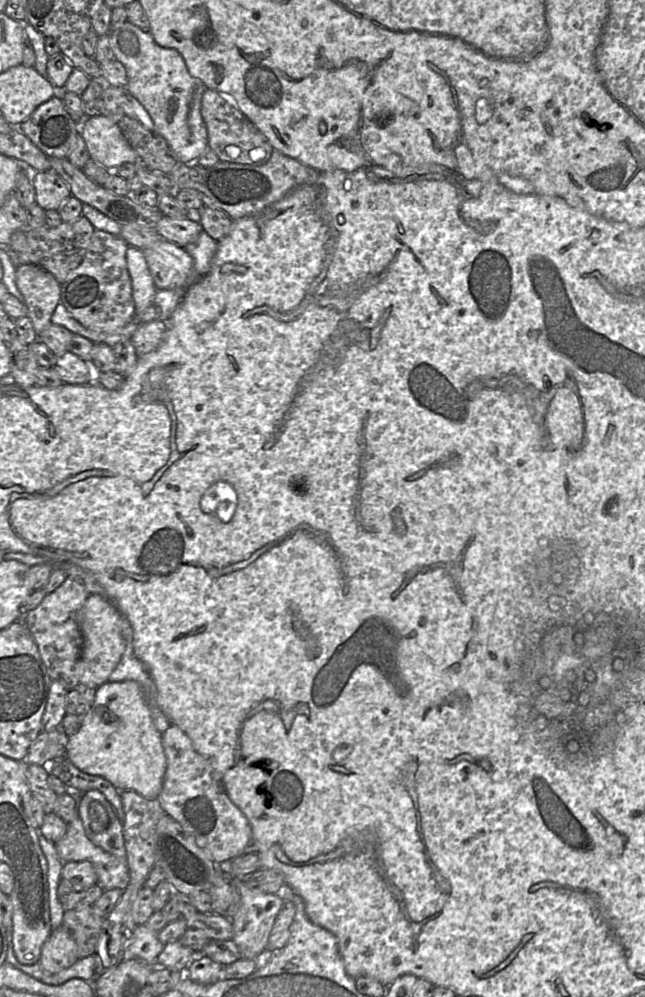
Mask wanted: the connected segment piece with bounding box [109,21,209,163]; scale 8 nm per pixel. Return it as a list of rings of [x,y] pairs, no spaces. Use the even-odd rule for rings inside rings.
[[[129,21],[121,24],[109,32],[110,44],[116,60],[121,62],[127,72],[128,91],[145,107],[154,122],[154,131],[167,141],[170,154],[177,161],[186,163],[198,160],[208,146],[208,131],[201,115],[202,96],[206,90],[205,84],[190,75],[182,55],[173,48],[158,45],[152,34],[143,31]]]

